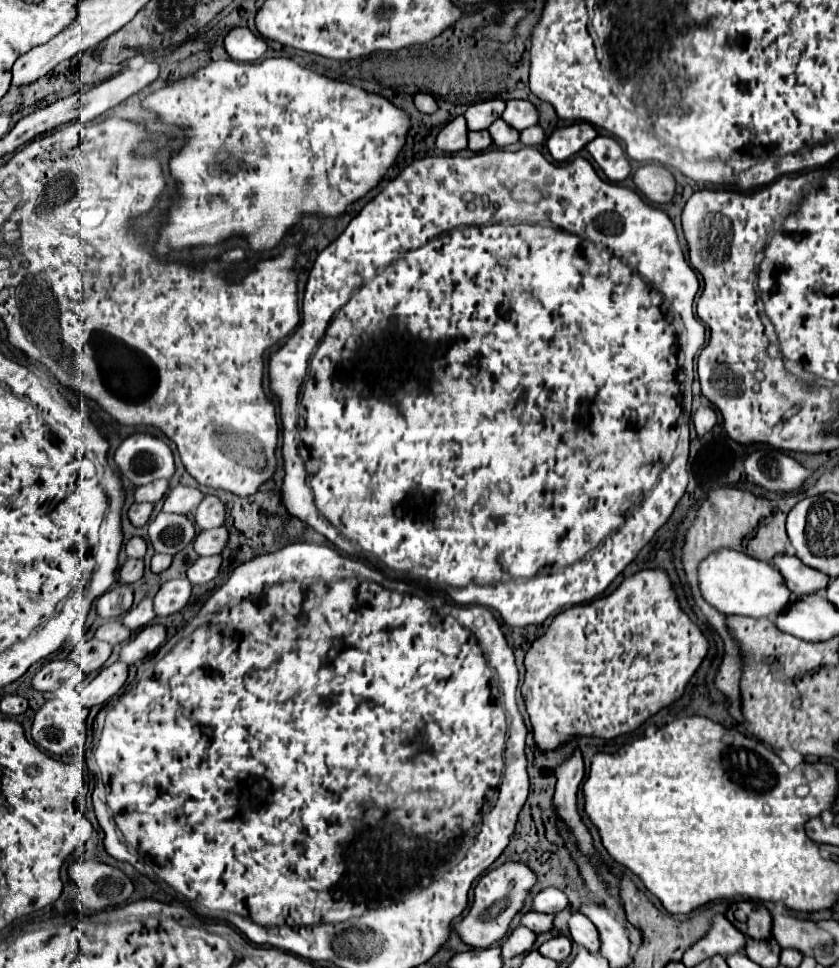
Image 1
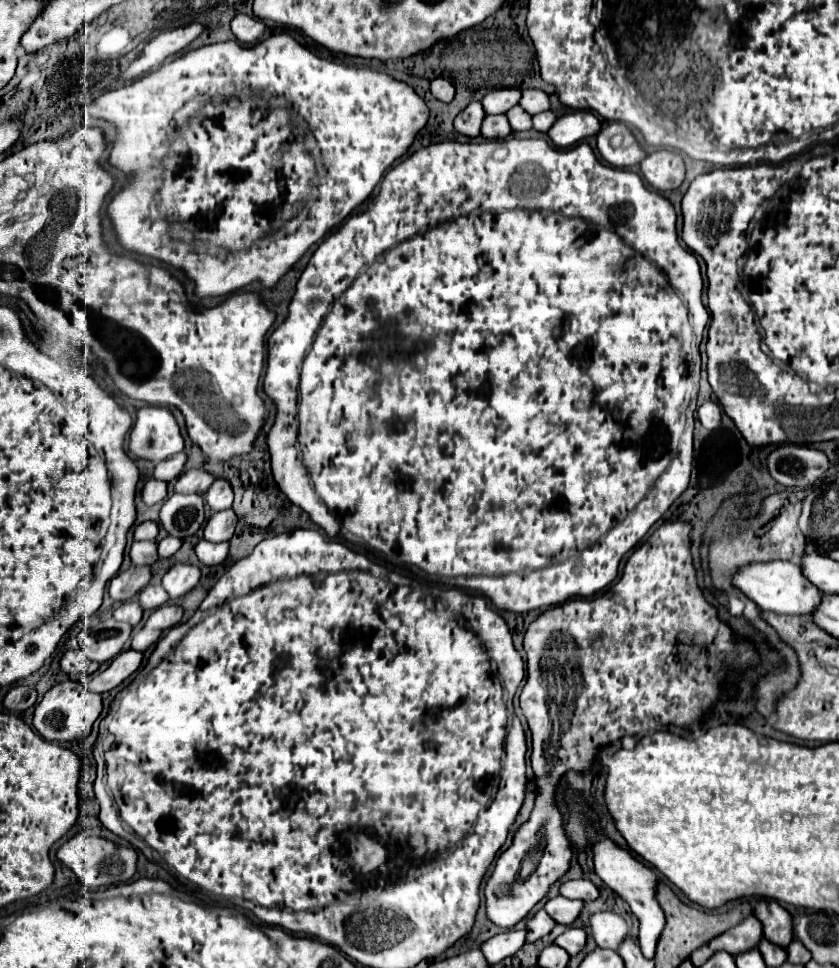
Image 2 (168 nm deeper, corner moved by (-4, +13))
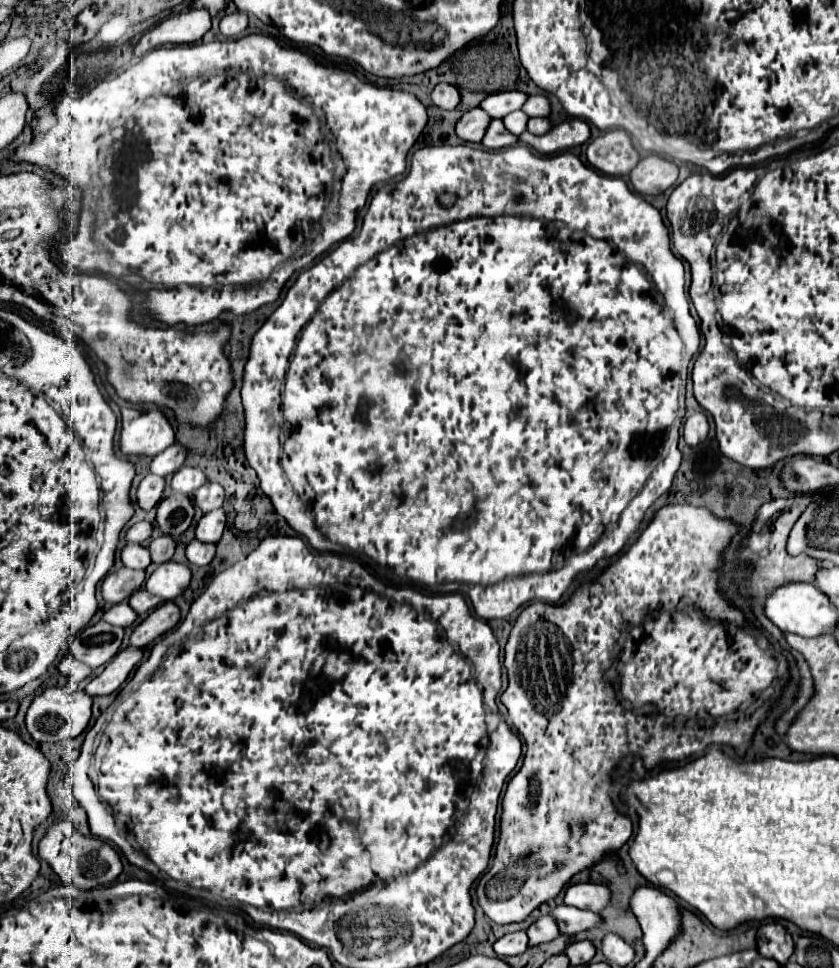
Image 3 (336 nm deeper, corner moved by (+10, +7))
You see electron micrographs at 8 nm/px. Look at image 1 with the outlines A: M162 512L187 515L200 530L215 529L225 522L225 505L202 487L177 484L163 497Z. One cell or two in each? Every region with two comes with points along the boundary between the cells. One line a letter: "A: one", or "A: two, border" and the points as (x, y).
A: two, border (206, 492), (198, 504), (190, 515)

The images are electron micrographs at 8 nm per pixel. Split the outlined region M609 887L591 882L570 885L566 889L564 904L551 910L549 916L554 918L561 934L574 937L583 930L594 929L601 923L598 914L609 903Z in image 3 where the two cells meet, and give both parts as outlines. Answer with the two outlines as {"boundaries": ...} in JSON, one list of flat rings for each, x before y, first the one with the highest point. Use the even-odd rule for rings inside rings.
{"boundaries":[[[578,883,566,889,563,903,580,910,599,913,607,906,610,897,609,887,603,884]],[[560,904,551,910,549,916,554,918,561,934,574,937,576,933,583,930,594,929,601,923,601,916,598,913,580,910,566,904]]]}

